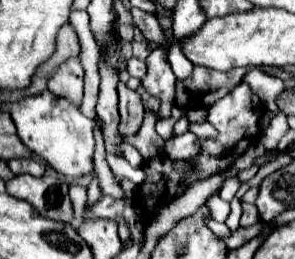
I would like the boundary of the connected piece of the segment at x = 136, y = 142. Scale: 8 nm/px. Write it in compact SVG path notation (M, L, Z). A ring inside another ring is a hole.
M146 110L140 134L138 136L122 136L124 142L130 143L140 150L140 154L142 154L144 160L156 158L156 156L160 156L164 152L164 140L158 136L154 124L156 124L154 112Z

